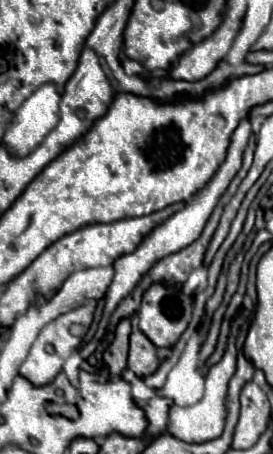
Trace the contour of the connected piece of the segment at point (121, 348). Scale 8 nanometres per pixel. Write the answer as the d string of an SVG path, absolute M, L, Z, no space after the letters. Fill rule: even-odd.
M130 318L120 320L120 324L118 324L118 328L116 328L116 338L114 338L114 342L110 344L110 348L104 352L104 362L108 364L112 376L118 376L118 374L126 368L130 332L132 332L132 320L130 320Z

